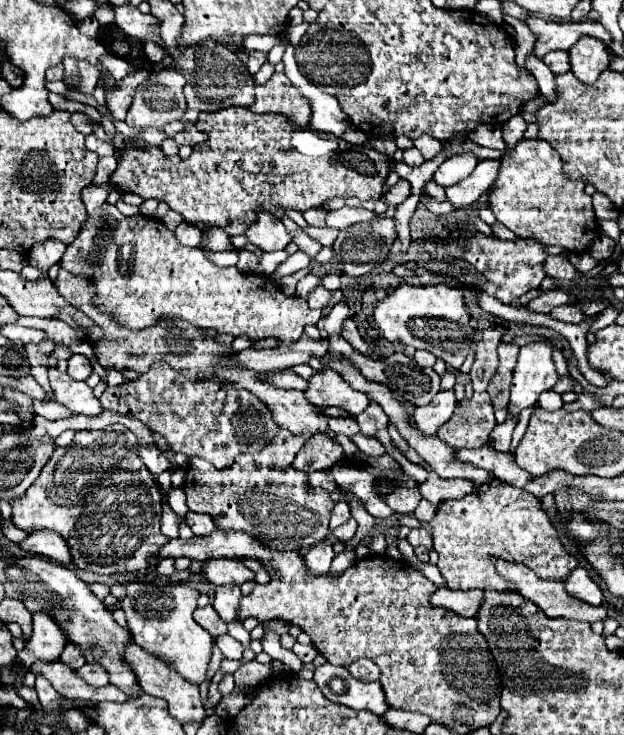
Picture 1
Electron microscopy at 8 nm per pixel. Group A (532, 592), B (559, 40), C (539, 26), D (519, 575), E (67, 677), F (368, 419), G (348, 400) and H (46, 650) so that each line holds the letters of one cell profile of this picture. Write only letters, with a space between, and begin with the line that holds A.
A D
B C
E
F
G
H

